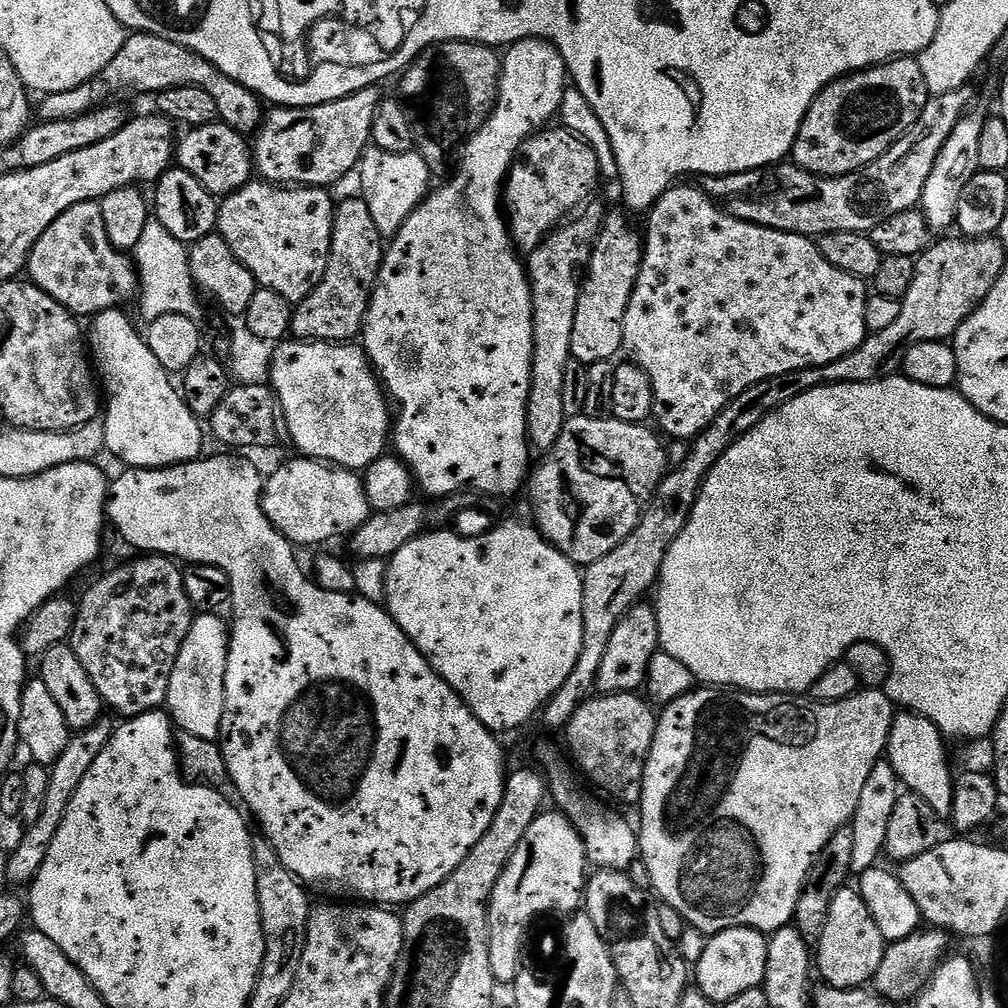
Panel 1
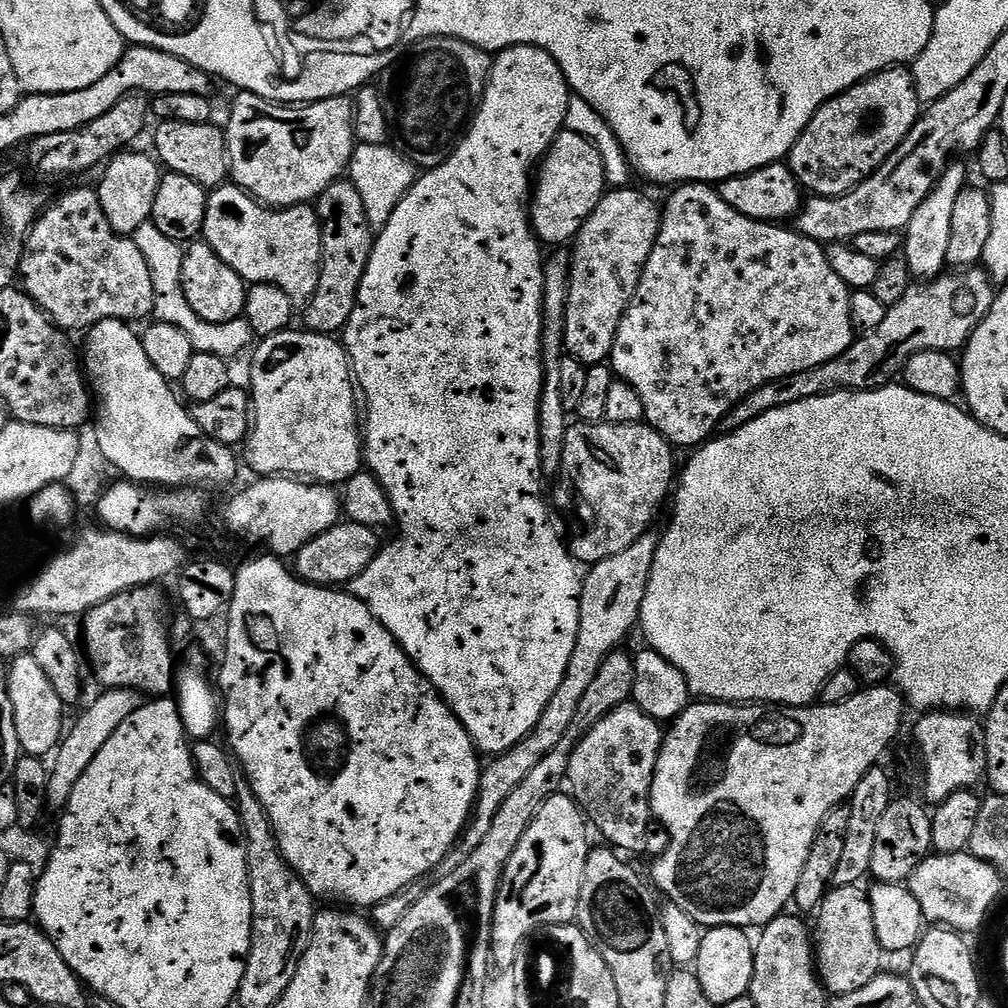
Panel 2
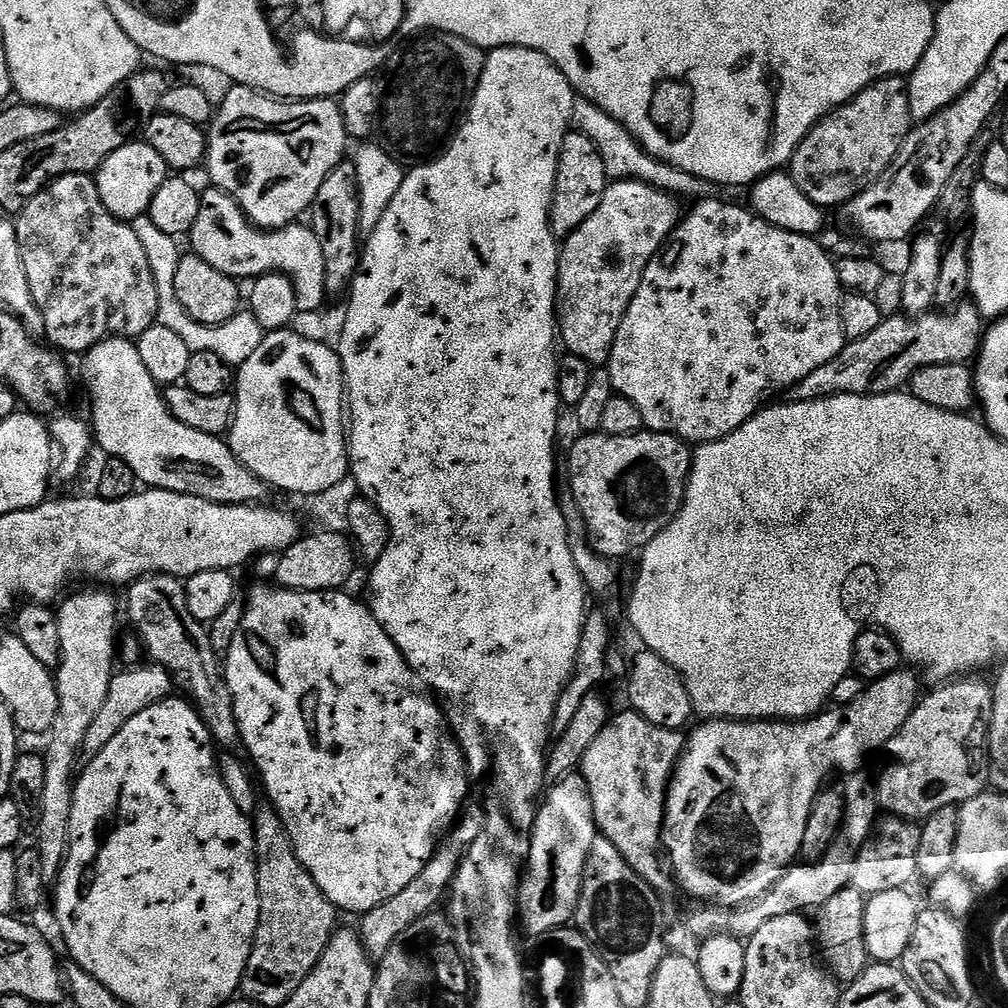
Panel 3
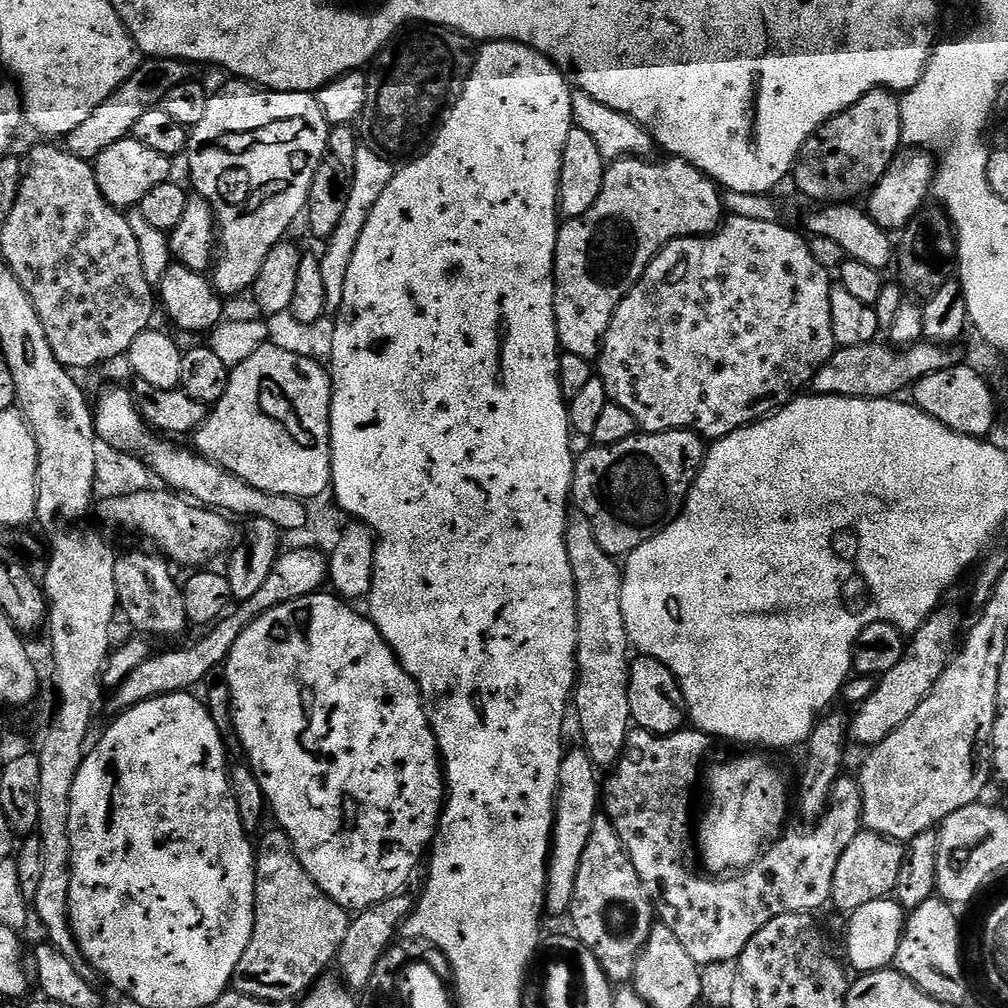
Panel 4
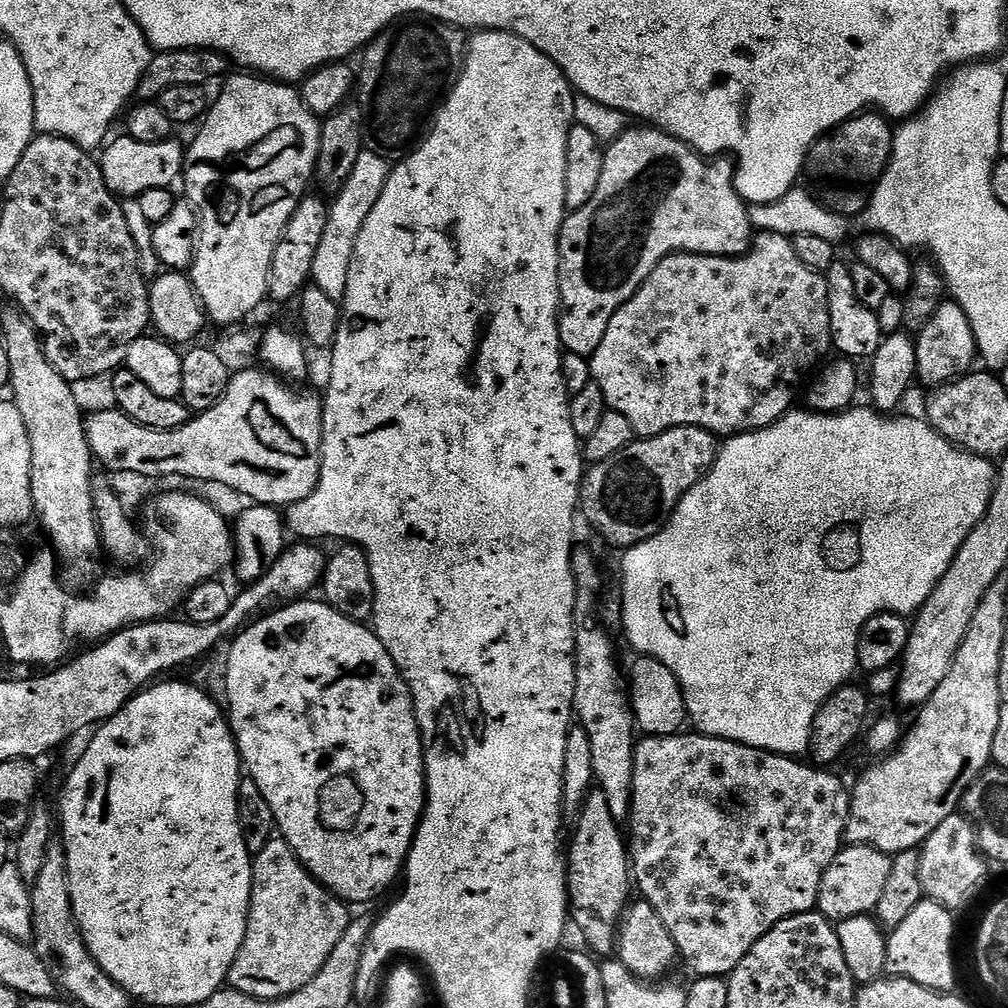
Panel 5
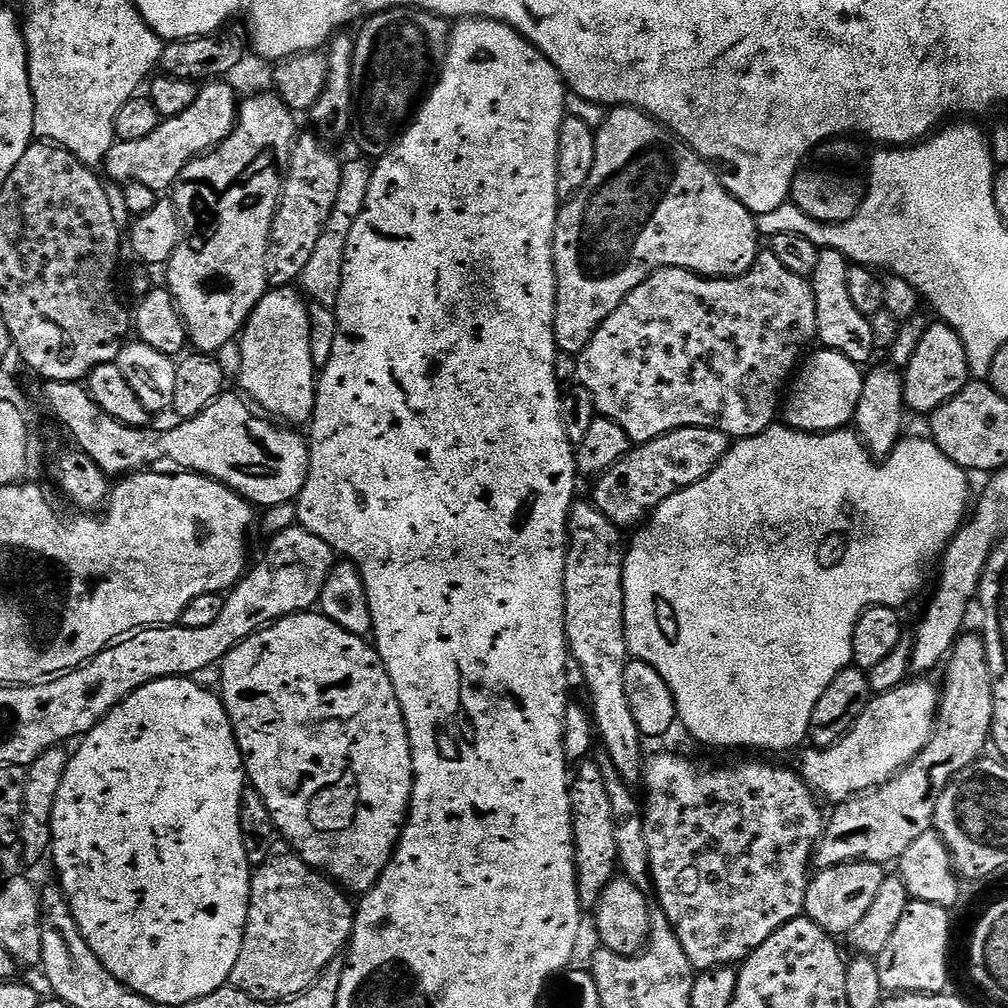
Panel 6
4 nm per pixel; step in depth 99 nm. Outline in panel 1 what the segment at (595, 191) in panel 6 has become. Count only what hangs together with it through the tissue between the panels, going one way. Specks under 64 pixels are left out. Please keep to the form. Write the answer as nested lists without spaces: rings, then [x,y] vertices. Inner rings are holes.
[[[621,210],[621,212],[611,212],[609,211],[605,215],[601,226],[600,234],[596,238],[596,245],[592,247],[592,257],[588,260],[588,266],[586,269],[586,275],[583,277],[580,286],[580,297],[578,298],[578,310],[574,310],[574,334],[572,335],[572,359],[581,360],[583,364],[597,364],[603,360],[612,362],[617,359],[616,355],[619,357],[621,355],[622,349],[624,347],[624,319],[626,318],[626,306],[630,306],[630,298],[634,294],[634,286],[638,282],[638,274],[640,273],[640,267],[644,261],[644,241],[642,239],[641,233],[636,233],[636,228],[631,224],[629,213],[627,211]]]

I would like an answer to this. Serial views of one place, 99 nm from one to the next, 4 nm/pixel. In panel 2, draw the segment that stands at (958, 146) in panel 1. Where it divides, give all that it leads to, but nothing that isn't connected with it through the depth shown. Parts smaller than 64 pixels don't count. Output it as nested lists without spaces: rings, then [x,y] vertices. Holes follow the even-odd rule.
[[[949,163],[948,169],[944,171],[926,202],[922,202],[918,210],[914,210],[914,218],[910,218],[902,236],[902,259],[908,263],[913,277],[924,282],[941,275],[948,263],[946,249],[950,247],[950,221],[954,215],[954,201],[969,183],[967,166],[956,163]]]

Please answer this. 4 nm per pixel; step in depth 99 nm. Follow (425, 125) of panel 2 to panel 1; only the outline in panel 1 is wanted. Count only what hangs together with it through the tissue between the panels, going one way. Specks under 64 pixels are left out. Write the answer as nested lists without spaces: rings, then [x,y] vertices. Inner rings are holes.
[[[450,40],[446,44],[430,45],[399,77],[398,96],[412,118],[415,147],[420,156],[426,158],[426,166],[433,177],[449,175],[448,163],[451,160],[453,163],[462,145],[492,115],[500,89],[501,59],[501,53],[495,47],[466,40]]]

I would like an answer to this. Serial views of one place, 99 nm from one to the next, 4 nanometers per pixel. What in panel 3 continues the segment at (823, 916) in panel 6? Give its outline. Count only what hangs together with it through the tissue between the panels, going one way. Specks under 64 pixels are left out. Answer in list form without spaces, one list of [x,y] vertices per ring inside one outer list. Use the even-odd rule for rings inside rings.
[[[889,815],[881,819],[872,830],[868,841],[862,845],[856,856],[856,865],[850,887],[867,898],[874,894],[886,894],[886,890],[907,889],[908,883],[917,879],[918,842],[920,841],[920,824],[901,820]]]

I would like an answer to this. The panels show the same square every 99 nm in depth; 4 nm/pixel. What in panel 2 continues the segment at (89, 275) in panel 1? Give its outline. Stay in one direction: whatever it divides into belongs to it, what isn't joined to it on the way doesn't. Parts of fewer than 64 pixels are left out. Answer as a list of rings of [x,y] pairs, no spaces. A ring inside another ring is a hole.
[[[76,188],[73,192],[58,197],[53,204],[51,201],[36,217],[36,222],[26,237],[26,243],[22,248],[18,269],[19,279],[24,279],[23,291],[27,292],[28,297],[58,328],[80,334],[106,319],[147,321],[153,315],[154,282],[150,278],[150,266],[146,266],[146,258],[142,258],[142,250],[138,250],[133,237],[119,236],[112,229],[102,210],[99,191]]]

